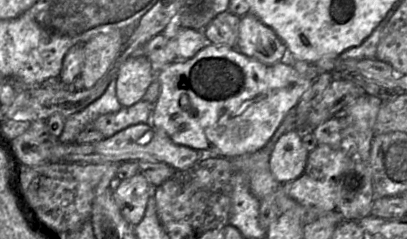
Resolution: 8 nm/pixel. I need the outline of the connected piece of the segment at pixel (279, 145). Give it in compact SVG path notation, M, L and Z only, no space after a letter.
M297 130L280 136L270 155L270 169L275 179L288 183L300 177L305 170L308 154Z

